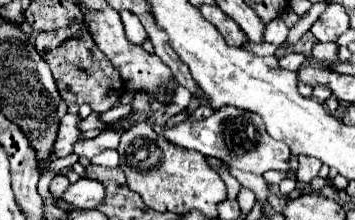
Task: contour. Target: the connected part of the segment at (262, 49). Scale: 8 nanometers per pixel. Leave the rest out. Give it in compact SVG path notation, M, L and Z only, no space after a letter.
M244 42L242 48L252 52L252 54L258 54L258 56L268 56L268 54L274 54L278 50L272 44L254 44L254 42Z

